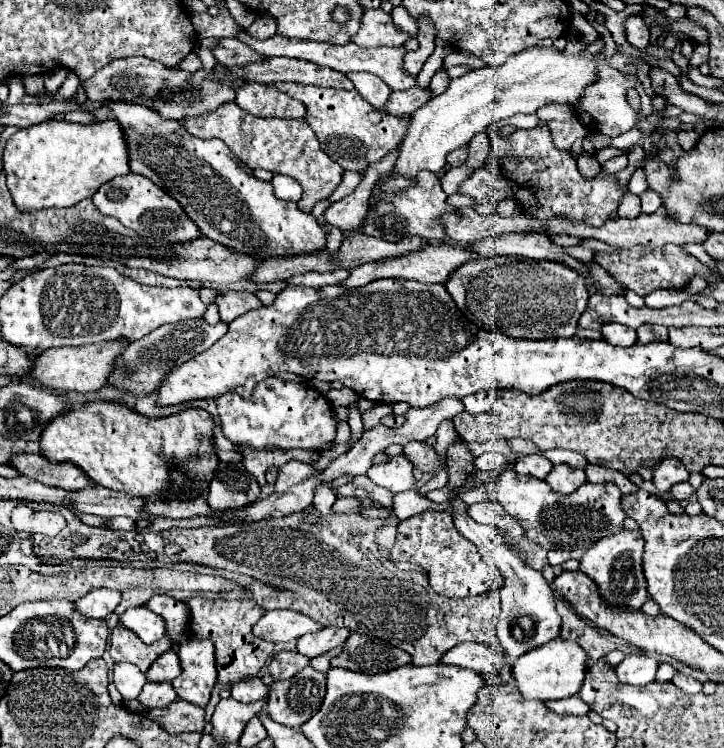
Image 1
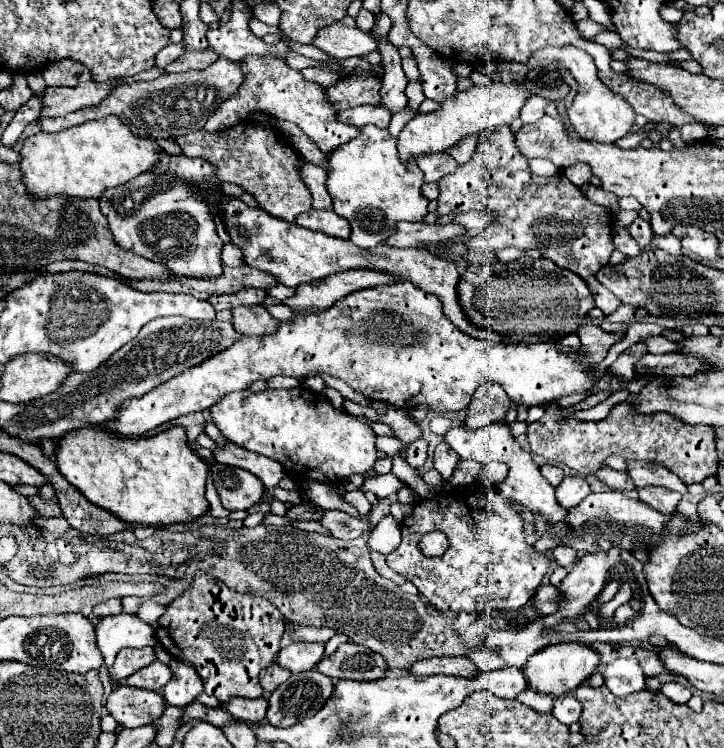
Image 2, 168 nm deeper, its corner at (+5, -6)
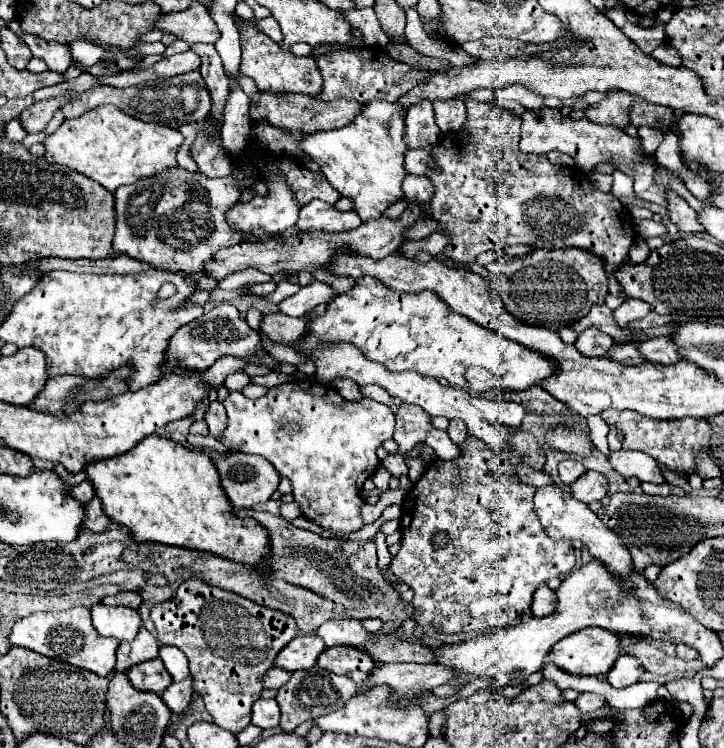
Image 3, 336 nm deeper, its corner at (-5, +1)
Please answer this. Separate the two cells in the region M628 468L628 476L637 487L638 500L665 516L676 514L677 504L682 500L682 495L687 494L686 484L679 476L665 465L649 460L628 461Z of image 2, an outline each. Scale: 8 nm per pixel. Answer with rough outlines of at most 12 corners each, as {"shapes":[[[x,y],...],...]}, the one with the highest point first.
{"shapes":[[[649,460],[628,461],[637,489],[652,486],[687,494],[679,476]],[[652,486],[636,489],[638,500],[665,516],[676,514],[680,492]]]}

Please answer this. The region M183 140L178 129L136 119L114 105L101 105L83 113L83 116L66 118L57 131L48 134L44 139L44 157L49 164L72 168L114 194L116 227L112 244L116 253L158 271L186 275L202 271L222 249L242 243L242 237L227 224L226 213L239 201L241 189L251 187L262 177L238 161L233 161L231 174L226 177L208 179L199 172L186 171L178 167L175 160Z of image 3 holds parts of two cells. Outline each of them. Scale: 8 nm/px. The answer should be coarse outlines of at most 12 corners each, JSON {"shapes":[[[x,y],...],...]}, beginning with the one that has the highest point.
{"shapes":[[[114,105],[66,118],[44,157],[114,194],[176,168],[178,129]],[[233,161],[114,191],[113,250],[198,273],[242,243],[226,213],[261,178]]]}

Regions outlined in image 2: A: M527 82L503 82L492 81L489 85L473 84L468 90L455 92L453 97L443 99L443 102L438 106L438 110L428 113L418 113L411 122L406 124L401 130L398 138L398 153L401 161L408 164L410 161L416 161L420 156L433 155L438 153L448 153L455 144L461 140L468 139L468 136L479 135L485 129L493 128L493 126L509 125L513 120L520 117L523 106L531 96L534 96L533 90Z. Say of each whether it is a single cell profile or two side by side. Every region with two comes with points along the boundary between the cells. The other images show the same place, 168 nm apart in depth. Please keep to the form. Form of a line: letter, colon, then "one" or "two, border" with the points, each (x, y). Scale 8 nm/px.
A: one

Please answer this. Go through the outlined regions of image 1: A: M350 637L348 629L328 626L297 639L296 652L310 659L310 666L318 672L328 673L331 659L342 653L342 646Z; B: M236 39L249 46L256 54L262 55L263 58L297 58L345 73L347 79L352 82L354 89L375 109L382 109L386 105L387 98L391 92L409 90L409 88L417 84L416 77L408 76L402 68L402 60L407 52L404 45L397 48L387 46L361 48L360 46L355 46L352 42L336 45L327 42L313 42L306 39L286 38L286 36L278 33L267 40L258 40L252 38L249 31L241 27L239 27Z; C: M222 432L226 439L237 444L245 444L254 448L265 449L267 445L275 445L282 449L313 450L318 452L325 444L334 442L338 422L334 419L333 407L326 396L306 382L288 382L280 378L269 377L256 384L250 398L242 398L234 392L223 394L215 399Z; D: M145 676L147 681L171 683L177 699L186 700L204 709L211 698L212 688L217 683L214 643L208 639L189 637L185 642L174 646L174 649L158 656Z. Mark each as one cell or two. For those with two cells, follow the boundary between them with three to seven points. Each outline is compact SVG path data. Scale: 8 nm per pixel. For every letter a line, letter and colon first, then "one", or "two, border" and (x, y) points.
A: two, border (341, 646), (333, 647), (325, 653), (311, 658)
B: two, border (344, 72), (368, 71), (377, 75), (392, 91)
C: one
D: two, border (174, 648), (181, 669), (180, 673), (171, 682)

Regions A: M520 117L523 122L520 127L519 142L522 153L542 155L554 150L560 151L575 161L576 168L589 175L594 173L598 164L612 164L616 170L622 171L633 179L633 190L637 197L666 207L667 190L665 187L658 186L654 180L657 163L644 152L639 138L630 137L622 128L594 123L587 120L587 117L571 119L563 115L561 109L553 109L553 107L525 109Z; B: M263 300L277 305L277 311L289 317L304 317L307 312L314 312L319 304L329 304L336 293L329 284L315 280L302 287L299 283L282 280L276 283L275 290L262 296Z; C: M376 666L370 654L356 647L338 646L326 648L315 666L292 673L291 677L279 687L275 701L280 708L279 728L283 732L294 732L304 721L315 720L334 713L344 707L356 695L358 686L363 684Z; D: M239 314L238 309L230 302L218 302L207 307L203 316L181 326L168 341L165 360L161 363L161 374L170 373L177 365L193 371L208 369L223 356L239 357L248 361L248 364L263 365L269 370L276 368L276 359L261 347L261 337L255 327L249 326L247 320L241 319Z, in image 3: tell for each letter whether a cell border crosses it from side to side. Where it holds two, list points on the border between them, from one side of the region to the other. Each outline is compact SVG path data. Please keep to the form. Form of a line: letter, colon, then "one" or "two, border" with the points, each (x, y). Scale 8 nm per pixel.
A: one
B: two, border (301, 286), (293, 294), (291, 293), (275, 303)
C: two, border (315, 664), (329, 672), (347, 676), (358, 685)
D: one

